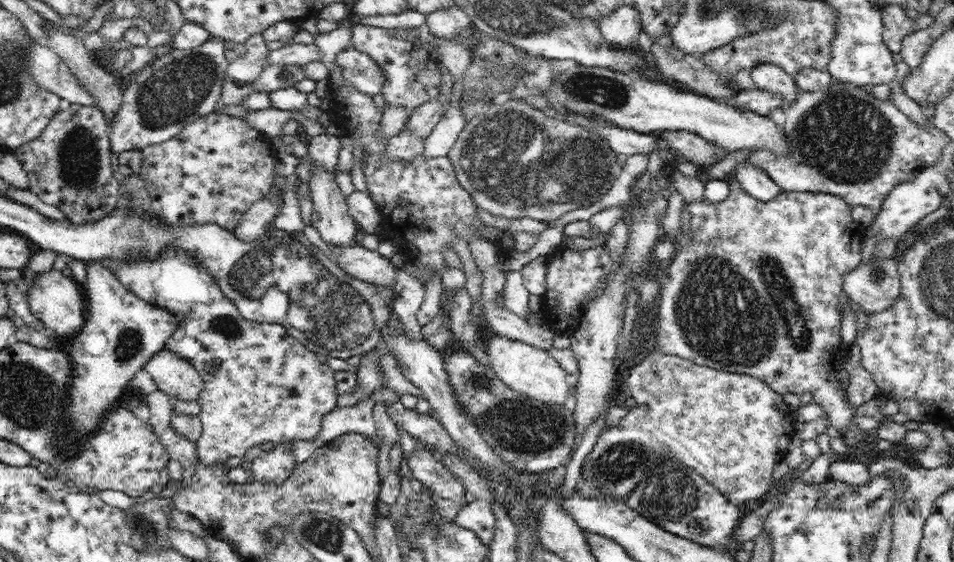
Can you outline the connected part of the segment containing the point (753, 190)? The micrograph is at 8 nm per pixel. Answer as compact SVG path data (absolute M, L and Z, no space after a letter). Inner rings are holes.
M738 163L735 168L736 180L748 195L768 202L780 194L781 188L755 163Z

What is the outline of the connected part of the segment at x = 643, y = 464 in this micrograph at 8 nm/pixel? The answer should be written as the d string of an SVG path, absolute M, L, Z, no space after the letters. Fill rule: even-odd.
M655 350L654 353L649 354L643 361L640 361L629 369L625 388L635 398L637 405L633 410L629 410L626 413L626 416L622 418L618 425L607 425L601 430L594 448L590 450L590 454L588 454L584 466L582 466L583 480L592 483L594 487L600 489L602 496L611 498L611 500L621 500L621 502L624 502L642 479L656 475L661 468L661 464L667 463L667 460L670 459L678 459L686 467L696 470L700 476L704 476L704 480L710 482L720 493L724 494L724 497L728 498L729 503L733 503L738 507L744 506L750 500L762 500L771 491L771 483L773 482L772 467L776 466L788 454L788 441L794 436L795 419L794 413L788 408L788 405L782 399L782 395L774 392L760 378L746 374L724 372L707 366L698 366L696 363L680 358L679 356L666 355L660 350Z

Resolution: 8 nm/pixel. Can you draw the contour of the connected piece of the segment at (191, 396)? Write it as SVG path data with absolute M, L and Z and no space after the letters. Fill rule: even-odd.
M167 346L159 350L144 366L157 388L174 400L196 400L203 387L198 370Z

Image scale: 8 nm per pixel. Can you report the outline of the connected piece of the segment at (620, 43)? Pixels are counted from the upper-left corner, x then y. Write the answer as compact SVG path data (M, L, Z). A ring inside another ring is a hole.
M630 2L620 4L614 12L600 18L600 30L611 46L638 48L638 36L643 30L641 16Z

